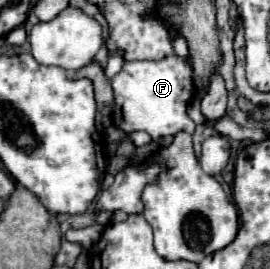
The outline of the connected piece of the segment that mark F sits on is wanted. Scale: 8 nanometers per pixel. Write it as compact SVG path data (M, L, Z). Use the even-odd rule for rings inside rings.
M178 55L162 61L130 61L112 79L114 89L114 125L122 131L146 131L152 139L176 135L180 131L192 133L194 121L188 117L186 107L192 99L192 67Z

